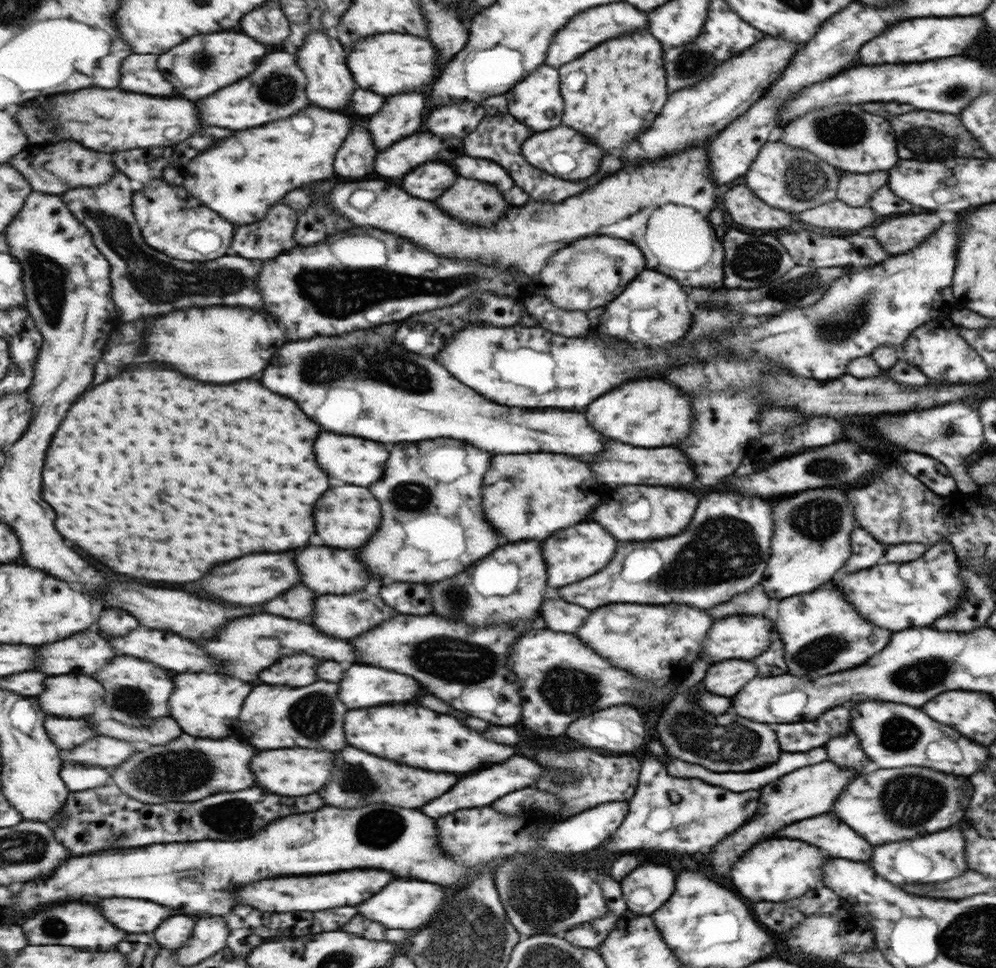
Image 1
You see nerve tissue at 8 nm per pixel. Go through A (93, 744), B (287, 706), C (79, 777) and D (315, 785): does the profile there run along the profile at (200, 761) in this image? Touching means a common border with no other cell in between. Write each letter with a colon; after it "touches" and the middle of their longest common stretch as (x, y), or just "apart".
A: touches (131, 754)
B: touches (251, 743)
C: touches (111, 775)
D: touches (250, 769)

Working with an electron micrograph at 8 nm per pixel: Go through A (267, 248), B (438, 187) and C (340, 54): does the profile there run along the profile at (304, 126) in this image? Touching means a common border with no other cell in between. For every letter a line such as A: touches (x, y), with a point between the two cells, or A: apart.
A: touches (262, 218)
B: apart
C: touches (324, 108)

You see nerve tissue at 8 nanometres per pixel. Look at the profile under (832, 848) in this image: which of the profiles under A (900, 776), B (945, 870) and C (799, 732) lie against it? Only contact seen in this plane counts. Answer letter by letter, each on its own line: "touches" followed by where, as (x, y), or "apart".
A: touches (850, 829)
B: touches (870, 855)
C: apart

